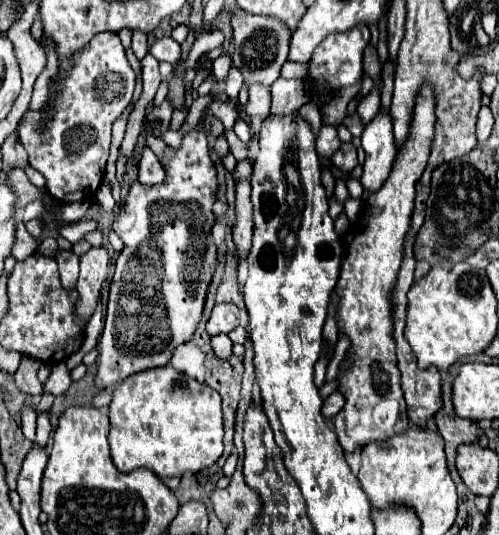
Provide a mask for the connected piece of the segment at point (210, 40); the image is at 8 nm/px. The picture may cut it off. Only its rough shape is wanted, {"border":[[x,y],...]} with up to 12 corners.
{"border":[[199,31],[189,56],[177,71],[195,68],[202,54],[219,47],[224,35]]}

